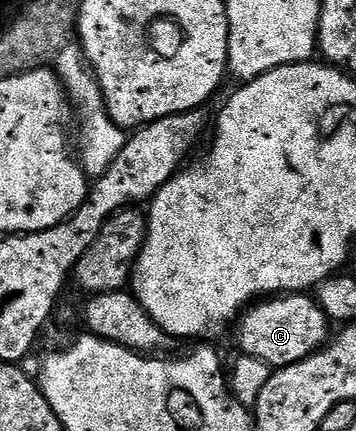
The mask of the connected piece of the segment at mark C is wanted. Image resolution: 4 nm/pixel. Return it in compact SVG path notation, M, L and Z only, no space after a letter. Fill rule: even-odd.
M291 293L267 297L243 310L237 320L238 351L256 361L264 361L272 369L296 365L309 355L321 351L332 335L326 314L309 294Z

